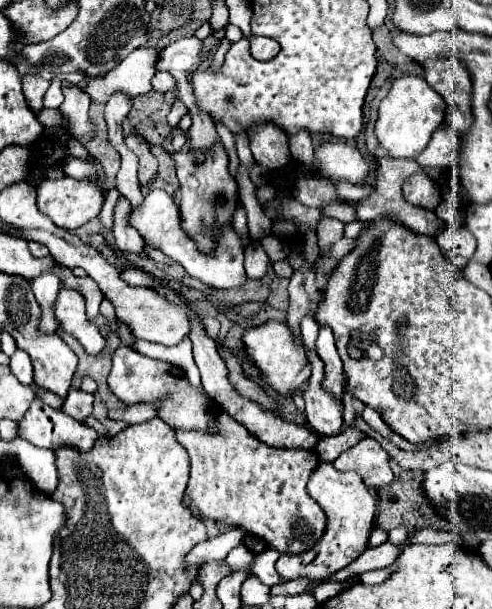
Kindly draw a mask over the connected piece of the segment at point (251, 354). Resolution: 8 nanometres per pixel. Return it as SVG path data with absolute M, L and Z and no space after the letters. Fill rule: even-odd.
M269 321L261 327L249 329L243 335L243 345L245 345L245 353L247 357L253 361L253 365L259 369L263 381L277 391L283 397L293 397L293 393L299 391L299 387L309 379L311 375L311 367L307 363L305 357L305 347L297 345L293 341L291 329L285 323L279 321Z

